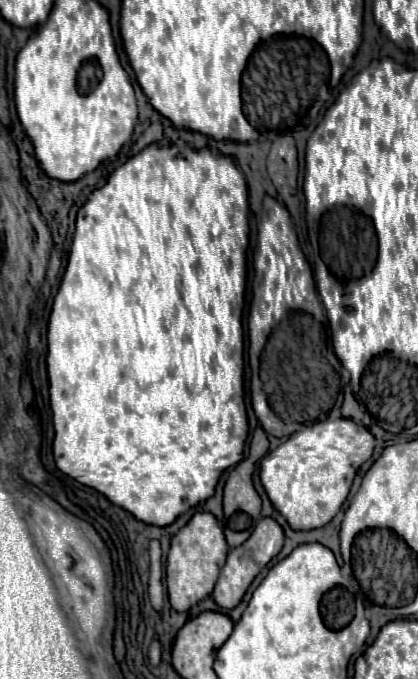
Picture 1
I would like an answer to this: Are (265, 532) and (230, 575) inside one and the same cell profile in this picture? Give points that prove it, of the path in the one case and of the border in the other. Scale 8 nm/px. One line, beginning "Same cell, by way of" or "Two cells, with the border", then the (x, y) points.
Same cell, by way of (233, 577)

